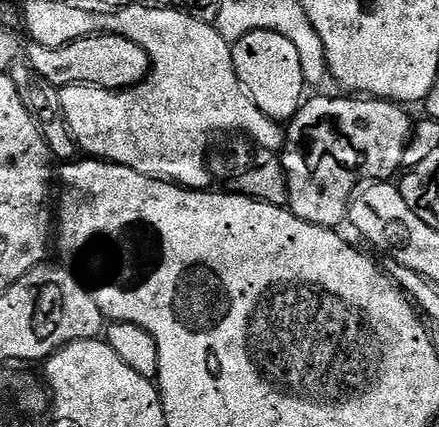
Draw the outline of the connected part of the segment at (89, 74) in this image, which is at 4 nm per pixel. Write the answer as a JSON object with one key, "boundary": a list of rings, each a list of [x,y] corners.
{"boundary":[[[97,32],[84,35],[62,46],[28,44],[27,65],[57,88],[71,85],[90,85],[104,90],[132,89],[147,78],[151,70],[149,54],[141,45],[134,44],[121,34]]]}

